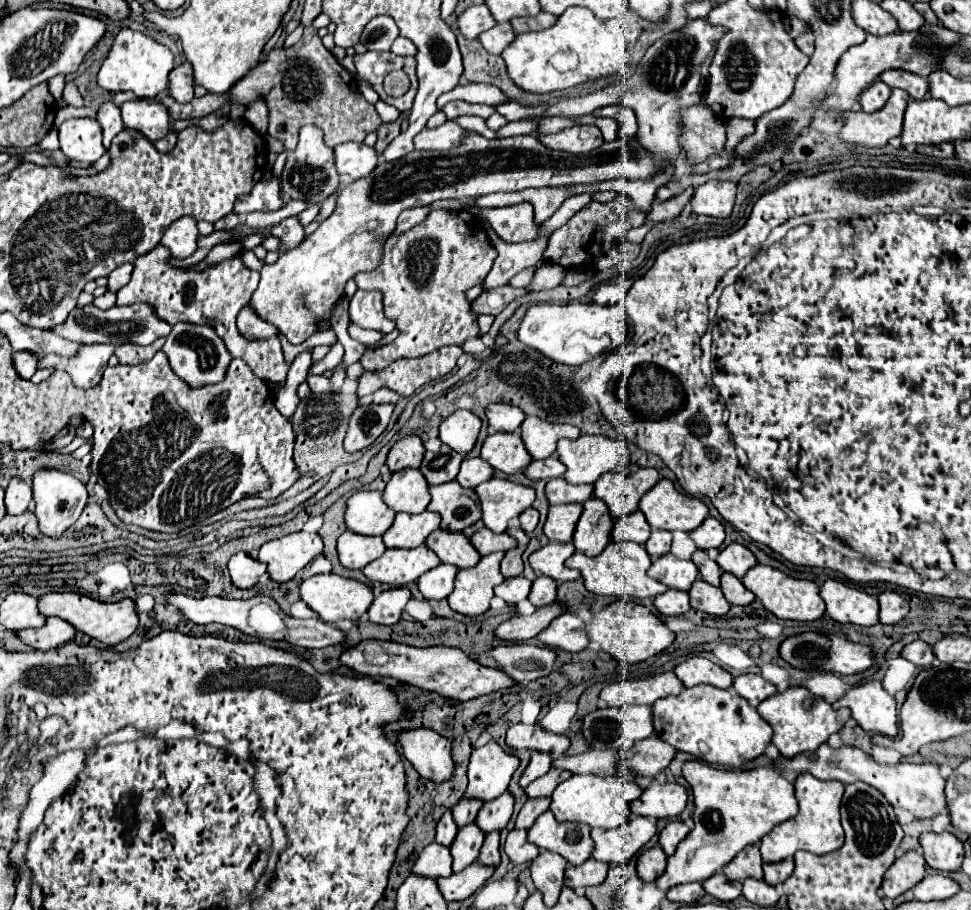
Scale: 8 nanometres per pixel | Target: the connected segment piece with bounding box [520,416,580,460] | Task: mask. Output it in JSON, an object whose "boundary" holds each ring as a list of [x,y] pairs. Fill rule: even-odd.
{"boundary":[[[526,416],[520,430],[524,446],[534,460],[548,458],[556,450],[556,442],[560,438],[574,440],[580,436],[580,430],[572,424],[550,424],[540,420],[538,416]]]}

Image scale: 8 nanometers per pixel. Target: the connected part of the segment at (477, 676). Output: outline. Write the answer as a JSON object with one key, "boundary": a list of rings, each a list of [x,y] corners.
{"boundary":[[[362,640],[356,646],[346,648],[340,654],[340,662],[362,676],[370,678],[394,678],[402,684],[412,684],[422,690],[436,692],[454,700],[472,700],[514,684],[504,672],[480,666],[472,658],[468,658],[458,648],[448,646],[430,646],[430,648],[414,648],[390,640]]]}

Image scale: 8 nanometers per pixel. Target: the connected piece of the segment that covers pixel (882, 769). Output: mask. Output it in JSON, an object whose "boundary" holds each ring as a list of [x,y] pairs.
{"boundary":[[[824,742],[818,750],[812,754],[798,754],[794,758],[778,756],[774,762],[774,768],[778,772],[792,772],[792,774],[814,774],[818,780],[840,780],[842,784],[852,782],[866,782],[880,790],[884,798],[900,810],[912,812],[916,818],[932,818],[938,812],[946,814],[946,802],[944,802],[944,784],[946,780],[940,776],[940,770],[936,764],[924,762],[924,764],[910,764],[910,762],[898,762],[898,764],[878,764],[870,754],[856,746],[840,746],[832,748],[828,742]]]}

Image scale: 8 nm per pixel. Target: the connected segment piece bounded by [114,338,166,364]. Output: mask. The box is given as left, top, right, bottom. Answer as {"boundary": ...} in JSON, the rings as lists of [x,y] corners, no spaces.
{"boundary":[[[158,338],[148,346],[138,346],[138,344],[120,344],[116,346],[116,356],[122,364],[136,364],[136,362],[146,362],[148,358],[152,358],[162,346],[164,346],[166,338]]]}

